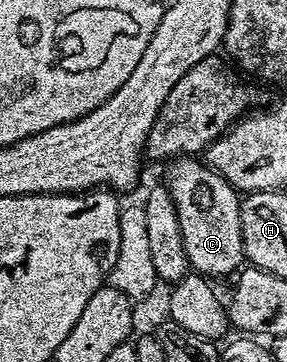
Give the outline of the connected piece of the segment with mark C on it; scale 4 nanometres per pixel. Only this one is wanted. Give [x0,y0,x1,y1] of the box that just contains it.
[165,156,244,280]

